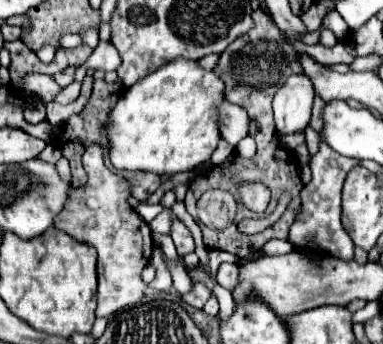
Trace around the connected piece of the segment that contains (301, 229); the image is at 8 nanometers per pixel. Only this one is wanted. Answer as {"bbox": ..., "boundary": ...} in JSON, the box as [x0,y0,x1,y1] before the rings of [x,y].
{"bbox":[288,143,360,261],"boundary":[[[320,143],[320,151],[310,159],[312,181],[308,185],[304,185],[302,195],[300,195],[302,197],[302,215],[290,227],[288,241],[296,249],[302,249],[302,247],[306,247],[308,241],[312,241],[314,247],[320,253],[326,253],[326,255],[332,255],[332,257],[338,257],[338,259],[346,259],[346,261],[354,257],[354,243],[348,237],[348,233],[344,231],[344,227],[342,227],[341,205],[342,183],[344,183],[348,171],[352,167],[356,167],[356,165],[360,165],[360,159],[338,155],[326,143]]]}

